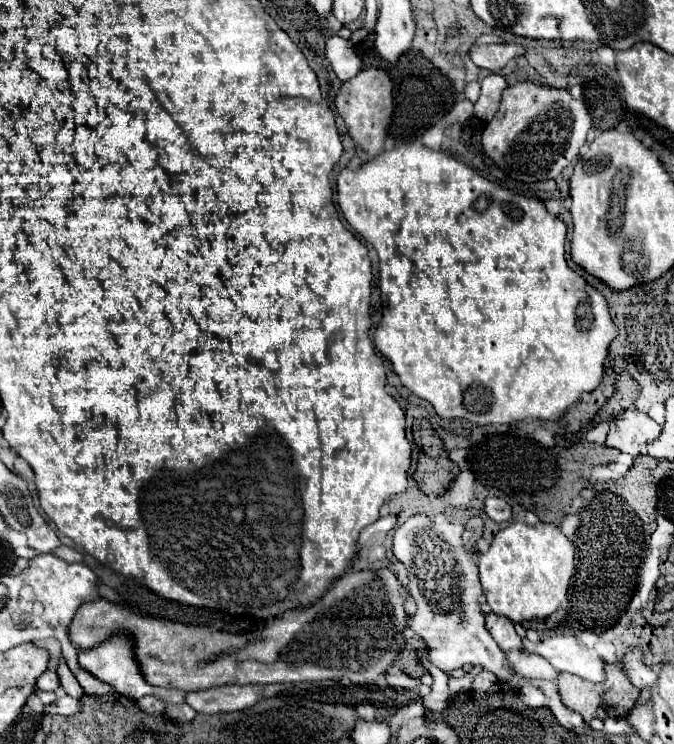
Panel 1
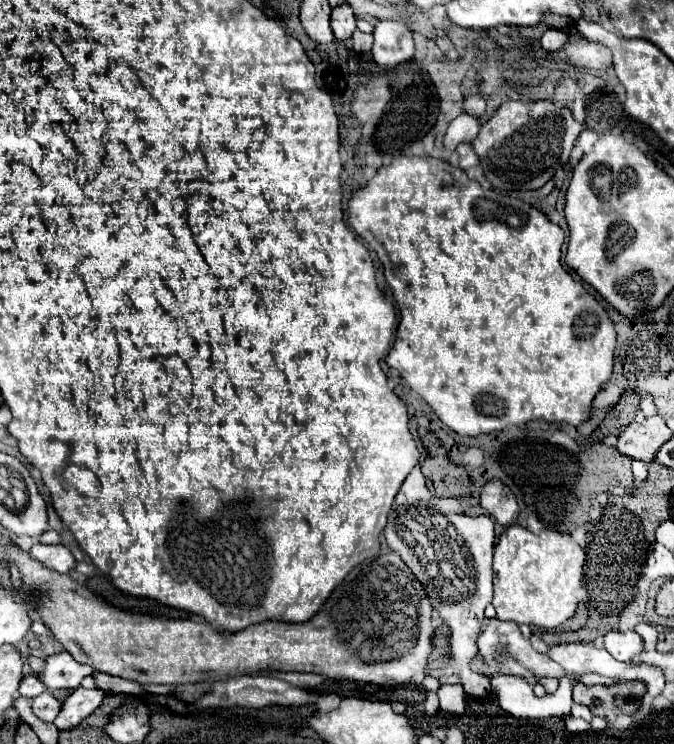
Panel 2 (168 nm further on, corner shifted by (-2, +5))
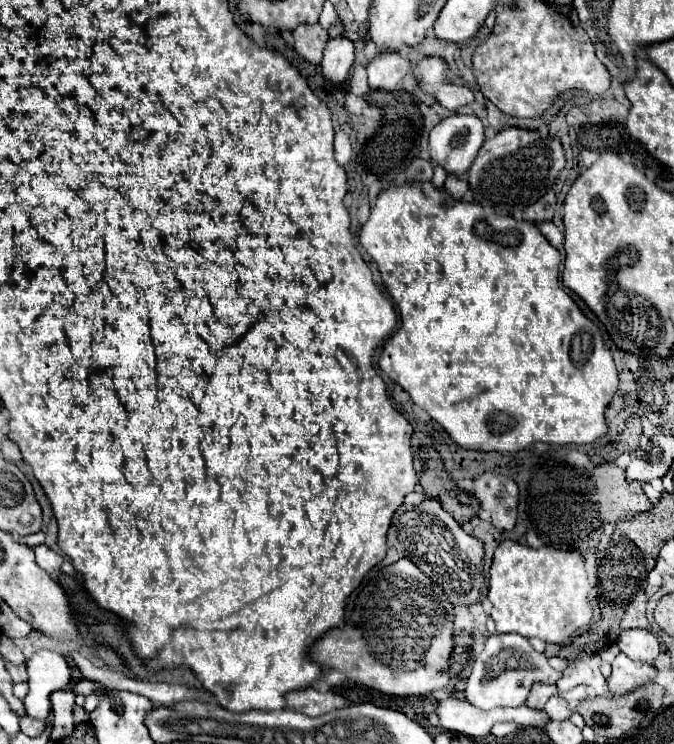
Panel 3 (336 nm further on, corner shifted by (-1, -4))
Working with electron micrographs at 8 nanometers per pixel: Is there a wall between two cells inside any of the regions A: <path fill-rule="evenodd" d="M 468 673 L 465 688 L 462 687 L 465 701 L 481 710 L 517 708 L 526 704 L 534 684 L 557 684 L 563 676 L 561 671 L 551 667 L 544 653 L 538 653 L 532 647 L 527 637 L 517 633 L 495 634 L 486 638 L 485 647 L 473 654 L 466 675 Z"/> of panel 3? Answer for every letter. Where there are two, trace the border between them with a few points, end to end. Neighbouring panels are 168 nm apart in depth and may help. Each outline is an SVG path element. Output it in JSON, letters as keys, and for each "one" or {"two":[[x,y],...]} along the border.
{"A":"one"}

